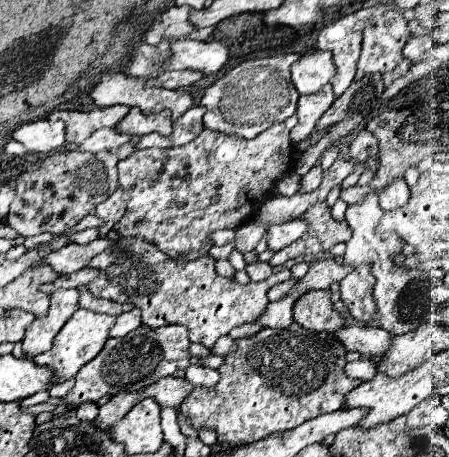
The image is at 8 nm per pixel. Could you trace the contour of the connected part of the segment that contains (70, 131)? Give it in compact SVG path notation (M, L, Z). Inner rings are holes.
M114 105L94 111L52 111L48 115L50 121L62 119L66 123L66 141L72 145L80 145L86 135L92 135L94 131L102 127L116 127L118 121L130 111L126 105Z

